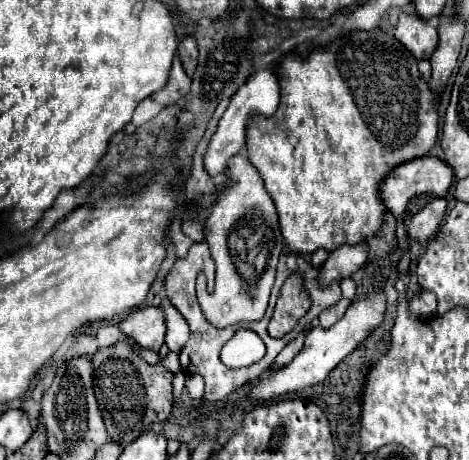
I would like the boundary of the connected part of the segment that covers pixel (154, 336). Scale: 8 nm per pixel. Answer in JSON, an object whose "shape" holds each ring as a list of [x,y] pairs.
{"shape":[[[138,307],[126,319],[122,319],[118,327],[144,349],[158,351],[164,345],[166,323],[160,307]]]}

